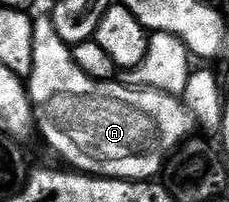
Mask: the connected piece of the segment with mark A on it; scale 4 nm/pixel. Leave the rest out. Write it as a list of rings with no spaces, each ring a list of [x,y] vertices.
[[[34,16],[33,34],[35,63],[32,75],[27,78],[27,88],[35,110],[36,126],[45,135],[46,143],[69,164],[66,166],[86,175],[123,181],[156,178],[156,173],[158,176],[162,172],[163,159],[190,136],[189,128],[194,128],[194,119],[184,104],[176,96],[158,93],[156,89],[133,88],[116,80],[94,81],[75,63],[72,48],[57,34],[52,16]]]

